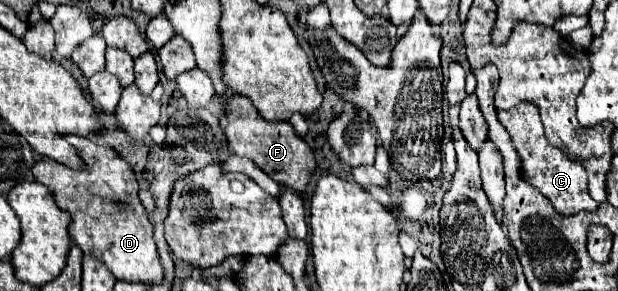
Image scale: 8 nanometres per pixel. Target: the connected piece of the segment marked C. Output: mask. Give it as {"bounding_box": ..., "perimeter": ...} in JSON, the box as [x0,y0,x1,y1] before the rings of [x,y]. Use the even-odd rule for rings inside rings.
{"bounding_box":[498,103,598,215],"perimeter":[[[520,103],[514,109],[498,111],[500,123],[512,137],[514,147],[522,159],[522,171],[530,185],[534,185],[560,215],[576,215],[578,211],[596,211],[598,203],[588,195],[586,187],[586,169],[578,161],[570,161],[558,147],[550,145],[544,137],[544,127],[538,115],[538,107],[532,103]]]}

